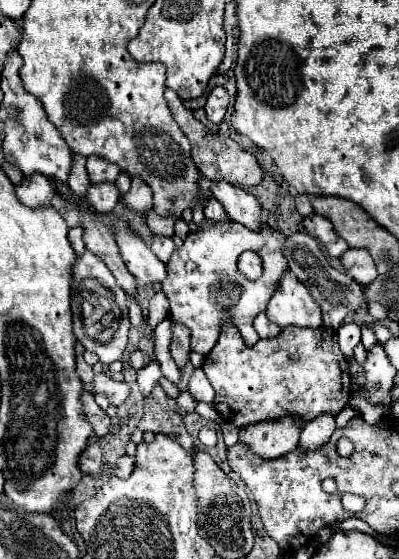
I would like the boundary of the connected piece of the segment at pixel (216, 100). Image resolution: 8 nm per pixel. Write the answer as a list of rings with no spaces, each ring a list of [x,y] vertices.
[[[216,86],[210,96],[208,96],[208,102],[204,106],[206,110],[206,116],[208,120],[212,120],[214,124],[220,124],[224,120],[224,114],[226,114],[226,108],[228,108],[228,90],[224,86]]]

